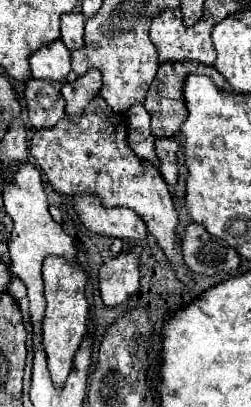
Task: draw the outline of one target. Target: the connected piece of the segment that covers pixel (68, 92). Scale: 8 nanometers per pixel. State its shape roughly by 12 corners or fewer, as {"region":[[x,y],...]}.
{"region":[[91,68],[65,82],[65,114],[77,122],[101,90],[101,72]]}

